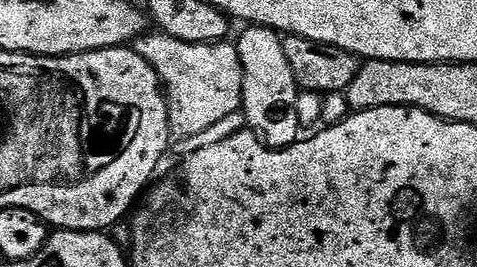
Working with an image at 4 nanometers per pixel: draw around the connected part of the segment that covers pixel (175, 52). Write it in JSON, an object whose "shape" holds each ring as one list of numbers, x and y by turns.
{"shape":[[160,31,151,33,142,36,136,42,135,51,143,55,143,59,147,59,147,63,151,63,151,67,159,75,169,112,169,132,174,138,199,135,199,131,207,131,207,127,219,123,219,119,224,119,227,115,241,109,243,67,239,63,236,44,196,45,195,43,183,43,179,39,171,39,166,33]]}

